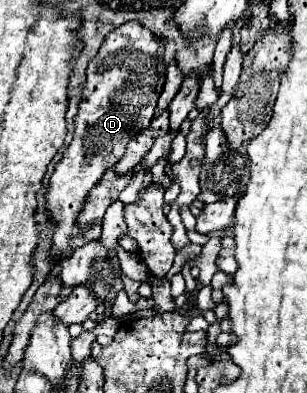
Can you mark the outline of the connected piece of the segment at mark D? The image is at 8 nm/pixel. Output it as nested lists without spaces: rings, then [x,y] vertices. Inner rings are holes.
[[[126,22],[108,34],[102,50],[88,64],[88,82],[82,92],[80,110],[74,118],[74,138],[64,150],[62,160],[56,164],[46,192],[46,208],[50,212],[48,226],[52,230],[50,260],[60,266],[70,256],[70,240],[78,232],[76,218],[82,212],[86,196],[100,182],[104,172],[118,164],[130,140],[134,140],[146,126],[156,110],[166,72],[162,64],[162,46],[156,36],[140,22]]]

